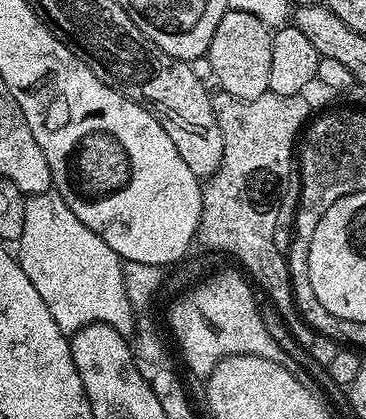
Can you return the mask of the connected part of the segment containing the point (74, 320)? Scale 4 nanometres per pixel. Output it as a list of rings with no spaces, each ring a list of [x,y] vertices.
[[[54,191],[32,193],[25,203],[25,231],[21,231],[21,239],[17,242],[17,260],[20,267],[29,275],[29,283],[41,295],[45,307],[49,307],[49,315],[61,327],[64,333],[70,335],[87,325],[111,325],[119,334],[134,334],[137,324],[136,310],[131,308],[129,295],[125,291],[123,278],[124,262],[92,229],[87,229],[73,211],[69,211],[69,203],[61,199]]]

